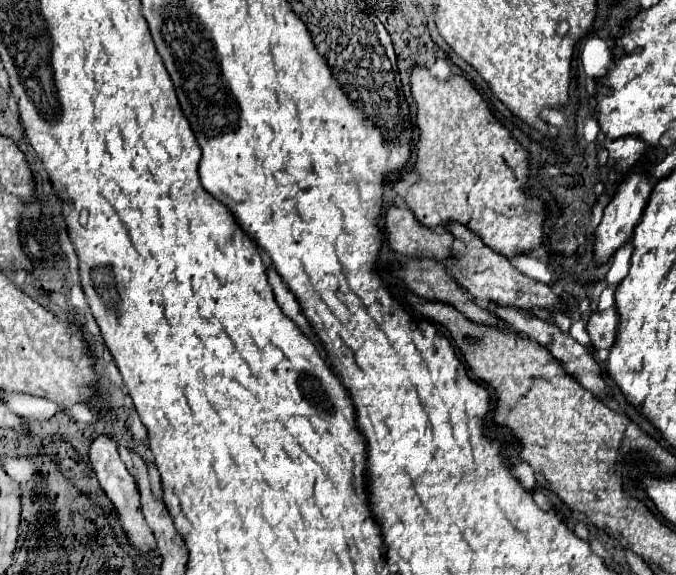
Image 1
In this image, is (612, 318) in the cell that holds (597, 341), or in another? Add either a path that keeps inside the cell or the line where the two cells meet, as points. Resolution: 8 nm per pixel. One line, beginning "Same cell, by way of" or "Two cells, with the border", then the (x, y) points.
Same cell, by way of (597, 329), (607, 318)

